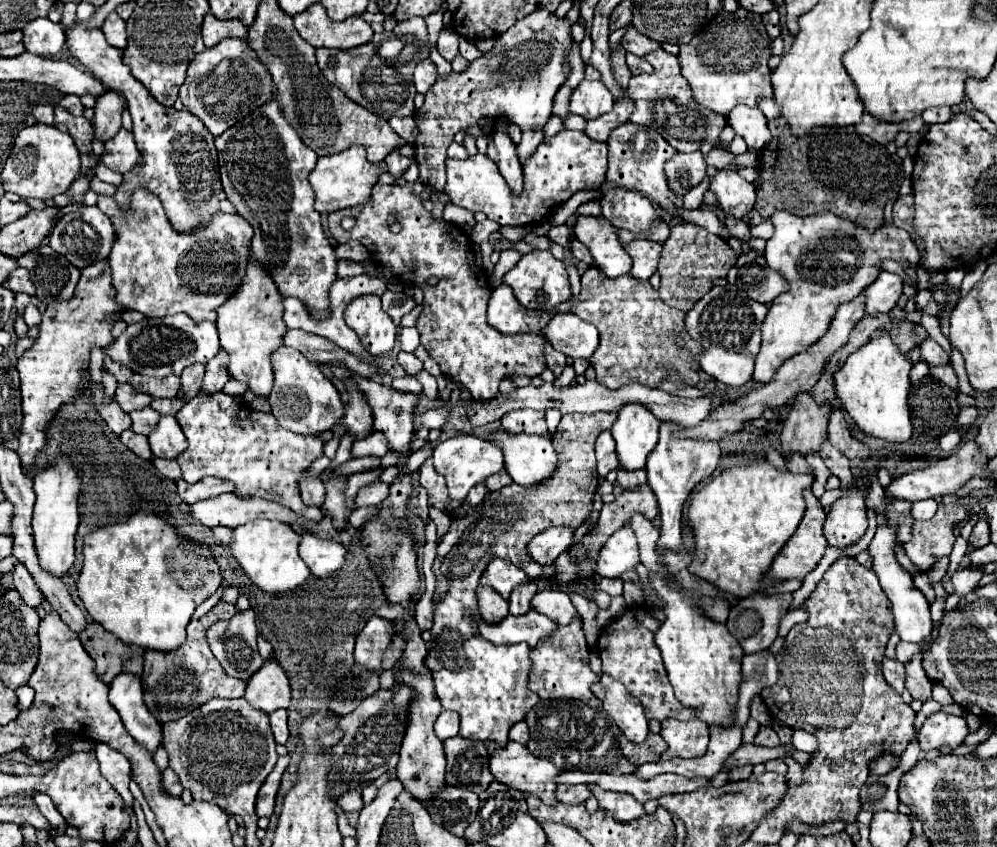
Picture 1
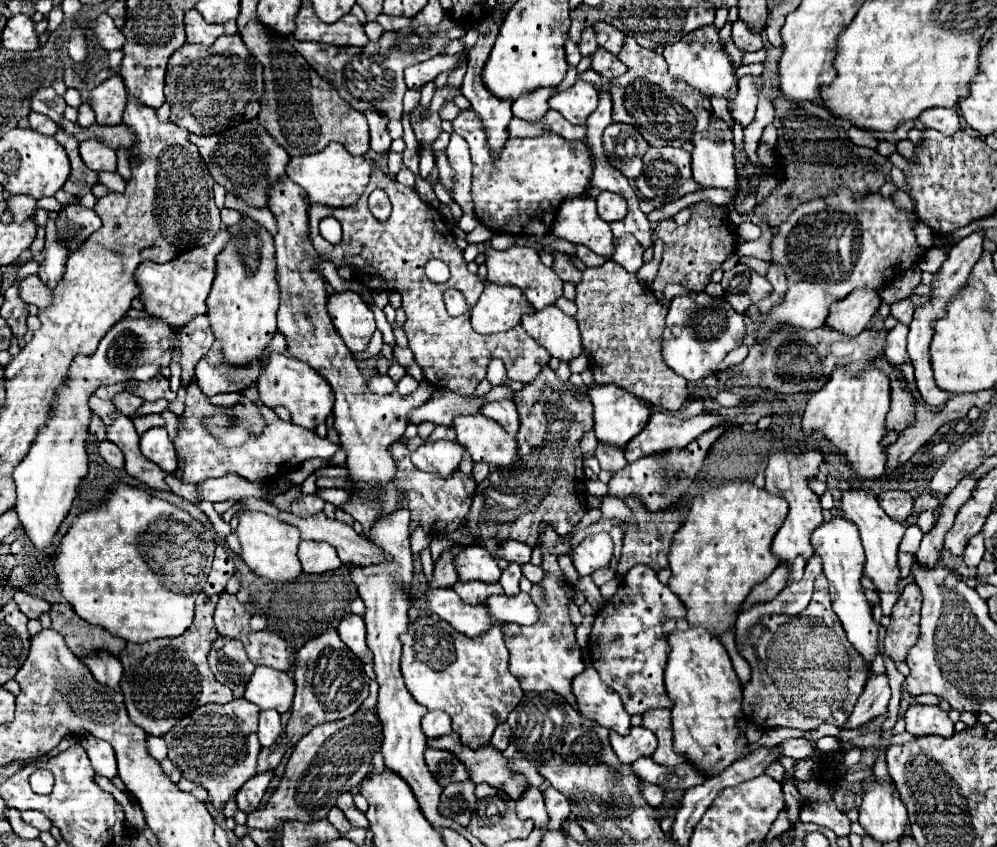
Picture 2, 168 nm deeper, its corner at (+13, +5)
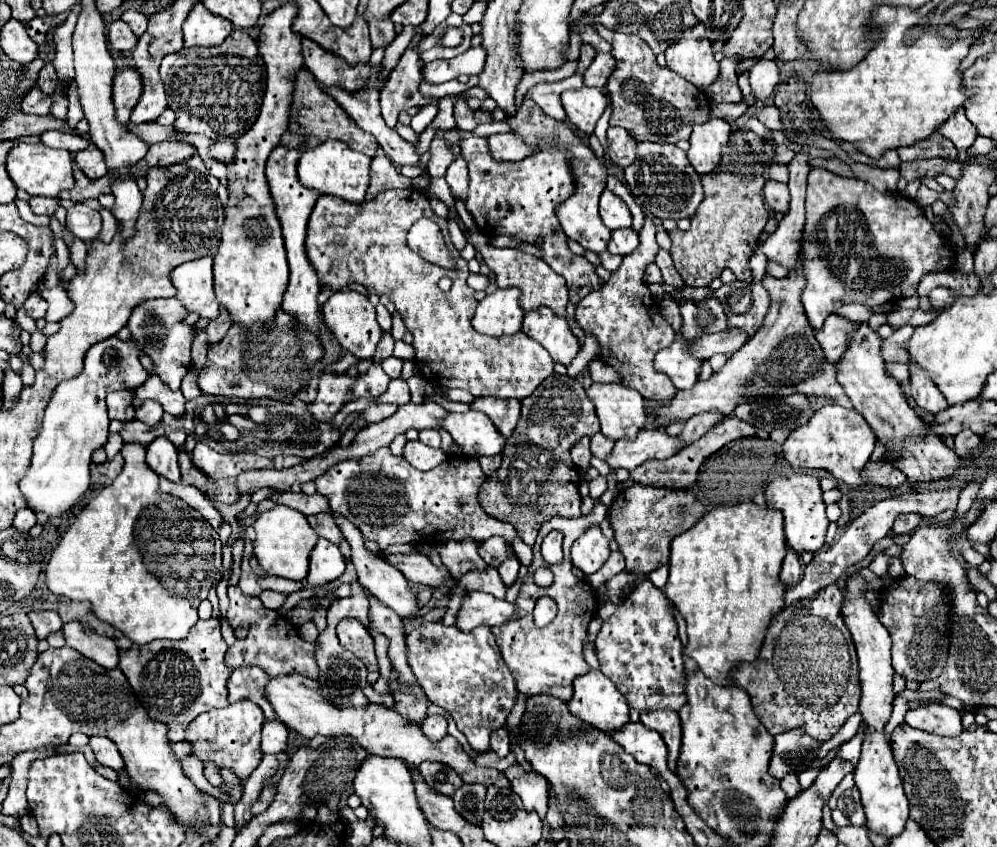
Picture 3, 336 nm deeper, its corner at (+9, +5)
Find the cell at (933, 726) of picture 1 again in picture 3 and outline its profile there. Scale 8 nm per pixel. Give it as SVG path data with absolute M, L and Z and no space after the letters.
M930 704L906 714L906 724L936 736L958 736L962 728L960 712L946 704Z

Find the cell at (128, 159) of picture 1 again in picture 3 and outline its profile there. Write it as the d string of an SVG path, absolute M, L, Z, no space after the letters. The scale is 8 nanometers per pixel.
M90 146L84 152L78 152L74 156L74 160L76 160L78 168L84 172L84 176L90 180L98 180L108 174L108 168L104 164L104 156L96 146Z

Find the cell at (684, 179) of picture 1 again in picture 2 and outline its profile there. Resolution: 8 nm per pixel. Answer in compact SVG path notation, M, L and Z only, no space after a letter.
M674 146L650 148L644 154L644 176L636 180L636 186L642 196L656 206L678 200L700 188L692 178L690 154Z

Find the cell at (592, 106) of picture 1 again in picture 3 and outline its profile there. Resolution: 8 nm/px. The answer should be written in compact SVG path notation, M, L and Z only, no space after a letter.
M596 88L566 90L562 94L562 104L568 120L584 134L594 134L594 126L606 110L606 96Z

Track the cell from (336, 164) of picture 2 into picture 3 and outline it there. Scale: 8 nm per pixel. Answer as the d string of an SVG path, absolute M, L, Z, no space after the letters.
M326 140L324 144L320 144L312 150L306 150L302 154L302 158L298 162L298 176L300 176L300 182L308 188L314 188L322 194L338 196L346 202L360 204L366 196L368 182L370 182L370 156L354 152L342 142Z

